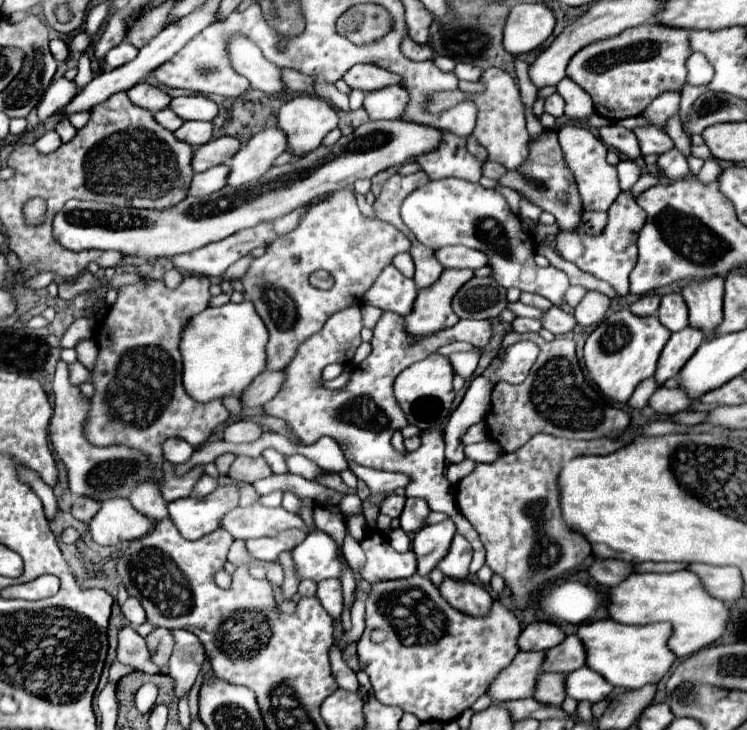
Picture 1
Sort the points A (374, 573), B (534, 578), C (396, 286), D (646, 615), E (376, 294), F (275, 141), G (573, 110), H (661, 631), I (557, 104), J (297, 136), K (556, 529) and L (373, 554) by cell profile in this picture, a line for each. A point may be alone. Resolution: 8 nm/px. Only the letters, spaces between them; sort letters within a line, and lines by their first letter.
A L
B K
C E
D
F
G
H
I
J

